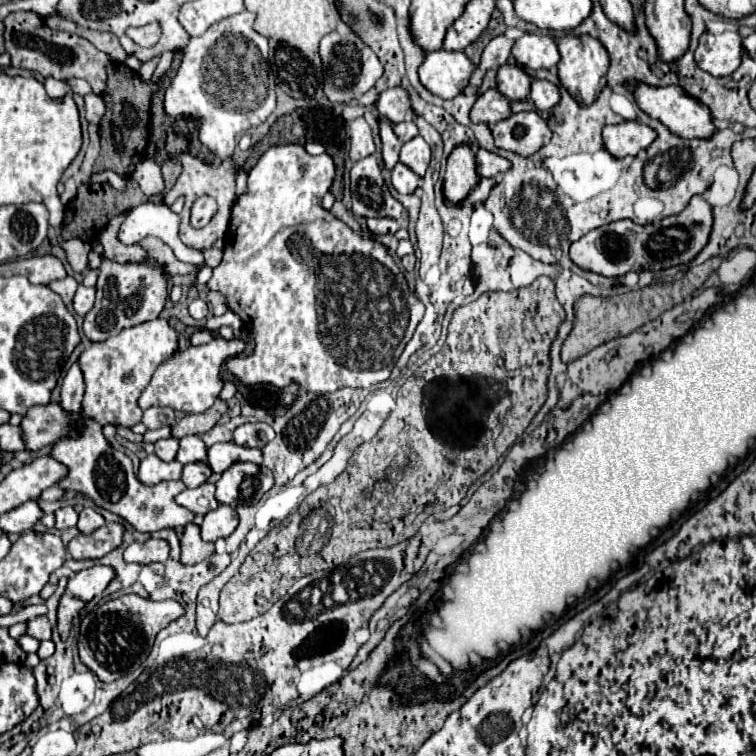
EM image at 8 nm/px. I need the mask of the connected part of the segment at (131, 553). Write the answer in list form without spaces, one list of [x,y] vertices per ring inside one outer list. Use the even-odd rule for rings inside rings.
[[[150,538],[146,542],[132,542],[124,550],[124,560],[126,562],[136,562],[136,564],[152,564],[152,562],[166,562],[170,554],[168,542],[166,540],[156,540]]]

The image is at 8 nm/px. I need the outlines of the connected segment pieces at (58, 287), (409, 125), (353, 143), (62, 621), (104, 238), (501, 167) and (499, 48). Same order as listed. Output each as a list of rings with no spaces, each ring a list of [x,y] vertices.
[[[66,276],[62,280],[52,282],[50,290],[54,290],[56,294],[60,294],[60,298],[64,300],[64,304],[68,304],[68,302],[72,302],[72,298],[76,294],[76,286],[78,286],[78,282],[72,276]]]
[[[400,122],[400,124],[394,124],[394,132],[402,142],[408,142],[418,134],[418,128],[414,122]]]
[[[356,118],[350,122],[350,158],[362,160],[370,154],[374,154],[374,140],[372,140],[372,130],[366,124],[364,118]]]
[[[64,594],[60,598],[60,606],[58,606],[58,632],[60,632],[62,640],[68,638],[72,620],[74,620],[74,616],[78,616],[78,612],[82,608],[84,608],[84,602],[80,598],[74,598],[74,596],[68,596],[68,594]]]
[[[116,216],[108,222],[104,232],[100,234],[100,244],[104,248],[104,258],[110,258],[114,262],[146,262],[148,256],[142,248],[128,248],[118,240],[118,224],[124,222],[124,216]]]
[[[480,148],[476,152],[476,164],[478,164],[478,176],[482,176],[482,178],[496,176],[498,172],[506,172],[512,166],[506,158],[502,158],[494,152],[488,152],[484,148]]]
[[[496,36],[496,38],[492,38],[490,44],[484,48],[484,52],[482,52],[482,56],[480,56],[480,64],[474,68],[468,86],[478,88],[478,86],[482,84],[482,80],[484,80],[484,76],[486,76],[488,70],[504,66],[506,60],[508,60],[508,56],[510,56],[512,44],[514,44],[514,40],[510,40],[510,38],[506,38],[506,36]]]

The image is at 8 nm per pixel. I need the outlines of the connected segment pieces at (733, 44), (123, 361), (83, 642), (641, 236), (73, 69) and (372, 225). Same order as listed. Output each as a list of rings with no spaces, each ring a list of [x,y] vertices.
[[[728,30],[722,34],[704,32],[698,40],[698,48],[694,52],[696,64],[712,74],[712,76],[728,76],[732,74],[742,60],[742,38],[736,30]]]
[[[164,318],[124,328],[120,334],[104,342],[90,344],[90,348],[86,348],[78,358],[86,384],[82,414],[96,418],[102,426],[114,424],[132,428],[134,424],[138,424],[142,420],[142,410],[138,406],[142,390],[148,386],[154,370],[162,362],[166,362],[176,350],[178,336]]]
[[[124,594],[120,598],[108,600],[82,620],[78,638],[80,660],[102,682],[112,682],[136,670],[148,658],[156,634],[182,614],[184,608],[176,600],[150,600],[138,594]]]
[[[696,194],[690,204],[676,216],[662,218],[646,226],[634,224],[632,220],[618,220],[600,226],[570,246],[570,258],[584,270],[602,276],[624,276],[626,272],[642,270],[664,270],[678,264],[688,264],[700,248],[708,242],[708,232],[712,228],[712,206],[704,196]]]
[[[14,12],[4,18],[4,40],[6,40],[6,52],[12,58],[12,66],[32,70],[42,74],[44,78],[52,76],[58,80],[70,80],[70,78],[84,78],[92,86],[94,94],[102,94],[106,88],[106,66],[112,62],[108,54],[98,50],[94,44],[90,44],[86,38],[70,32],[52,30],[46,26],[46,22],[36,12]]]
[[[368,218],[368,230],[376,236],[384,234],[396,234],[400,230],[400,224],[396,220],[384,220],[384,218]]]

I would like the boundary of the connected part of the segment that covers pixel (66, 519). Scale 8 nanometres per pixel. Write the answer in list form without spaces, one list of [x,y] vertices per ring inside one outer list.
[[[62,506],[56,510],[56,528],[58,530],[66,530],[70,526],[74,526],[78,520],[78,514],[74,512],[72,506]]]

